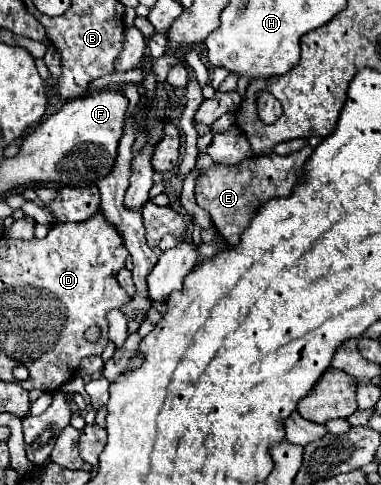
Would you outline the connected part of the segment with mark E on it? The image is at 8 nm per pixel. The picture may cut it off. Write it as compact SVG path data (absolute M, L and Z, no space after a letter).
M304 147L286 157L270 153L262 157L248 157L240 165L212 165L196 181L196 201L202 209L210 213L212 223L224 237L224 241L230 247L236 247L240 235L248 229L250 221L266 201L276 197L288 197L292 195L292 189L302 183L304 165L310 159L312 151L312 147Z

